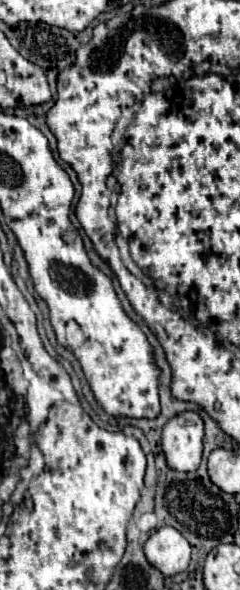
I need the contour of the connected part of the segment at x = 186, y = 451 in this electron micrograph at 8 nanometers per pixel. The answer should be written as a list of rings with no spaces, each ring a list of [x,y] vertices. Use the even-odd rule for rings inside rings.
[[[182,412],[162,430],[162,450],[174,470],[196,470],[202,460],[204,422],[196,412]]]

